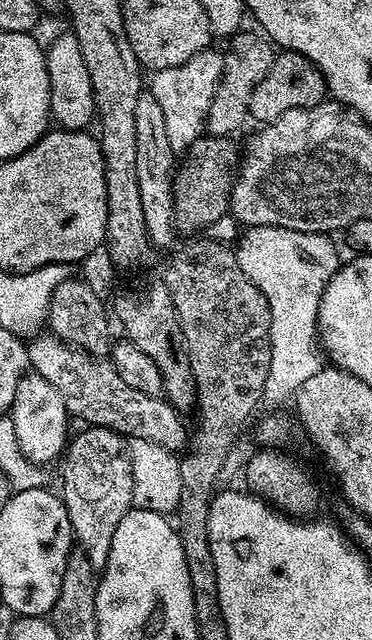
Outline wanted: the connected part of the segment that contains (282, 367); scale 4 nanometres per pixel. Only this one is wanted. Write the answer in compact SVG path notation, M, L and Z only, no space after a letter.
M278 226L245 227L234 251L242 274L258 286L270 306L270 370L264 387L264 400L267 403L280 404L283 400L291 401L302 386L302 382L314 378L318 370L325 367L326 360L318 343L316 319L320 309L320 299L330 282L330 278L341 266L342 257L336 253L336 244L331 235L322 232L303 232Z

